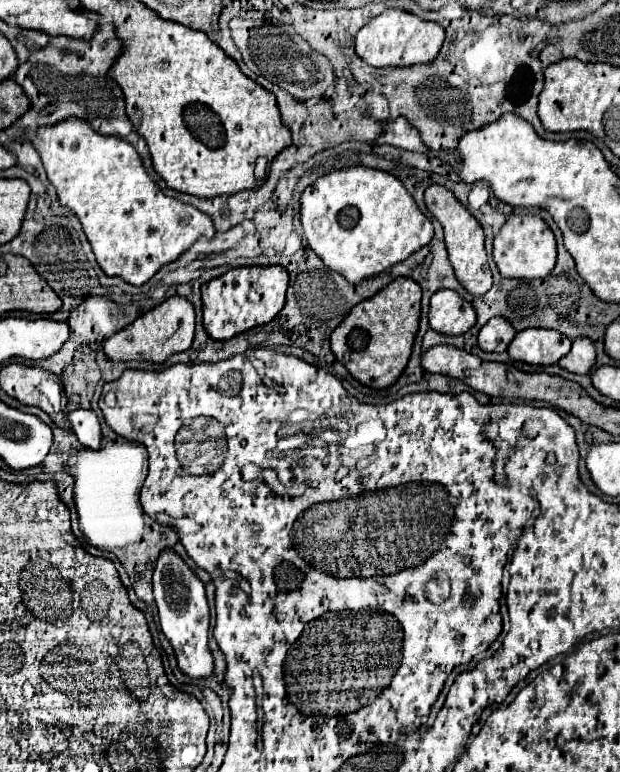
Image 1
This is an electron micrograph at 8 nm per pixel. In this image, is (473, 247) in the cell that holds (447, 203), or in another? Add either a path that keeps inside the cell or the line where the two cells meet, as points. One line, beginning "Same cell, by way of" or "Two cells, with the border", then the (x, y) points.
Same cell, by way of (456, 227)

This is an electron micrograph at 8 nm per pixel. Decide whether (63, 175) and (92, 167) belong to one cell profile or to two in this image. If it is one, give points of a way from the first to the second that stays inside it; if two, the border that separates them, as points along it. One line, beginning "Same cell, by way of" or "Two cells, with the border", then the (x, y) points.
Same cell, by way of (76, 166)

